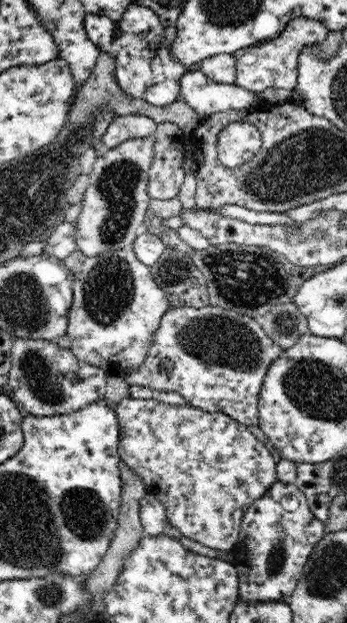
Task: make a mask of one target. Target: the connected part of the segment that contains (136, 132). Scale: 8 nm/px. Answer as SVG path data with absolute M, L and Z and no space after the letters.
M145 115L116 116L101 137L105 151L124 143L127 139L143 138L153 134L157 123Z

